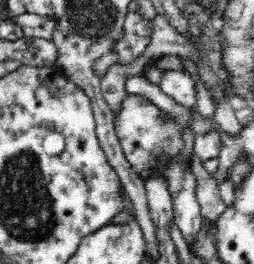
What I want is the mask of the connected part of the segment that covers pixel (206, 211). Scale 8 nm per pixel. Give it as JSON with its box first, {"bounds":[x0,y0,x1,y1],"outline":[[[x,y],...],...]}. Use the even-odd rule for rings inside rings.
{"bounds":[190,154,227,220],"outline":[[[193,154],[190,162],[191,173],[196,179],[195,197],[201,207],[201,215],[209,220],[215,220],[227,208],[219,194],[219,185],[212,173],[207,172],[204,162]]]}

